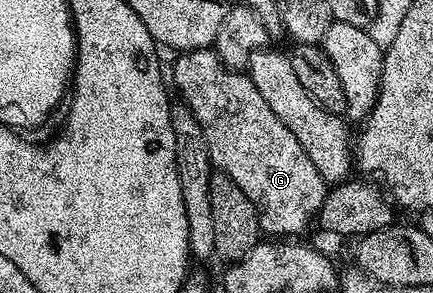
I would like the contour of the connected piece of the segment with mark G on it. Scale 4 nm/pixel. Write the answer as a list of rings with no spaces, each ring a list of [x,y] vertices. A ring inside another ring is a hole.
[[[213,47],[209,48],[193,48],[191,52],[181,53],[177,57],[178,61],[174,64],[174,84],[178,87],[181,103],[190,109],[190,113],[196,118],[196,122],[200,126],[200,130],[204,134],[204,142],[208,142],[208,154],[210,155],[210,163],[217,171],[226,172],[232,178],[232,182],[236,182],[236,186],[240,186],[240,190],[244,190],[244,194],[248,194],[248,198],[252,202],[252,206],[258,215],[258,227],[263,233],[271,232],[272,235],[278,236],[274,238],[294,238],[297,232],[305,230],[309,224],[315,223],[320,206],[324,202],[328,191],[327,181],[322,179],[320,173],[316,170],[316,166],[312,166],[312,158],[308,158],[308,154],[304,154],[304,146],[300,146],[300,142],[296,142],[296,134],[292,134],[292,130],[288,130],[288,126],[284,126],[284,122],[280,122],[280,118],[276,118],[276,114],[272,114],[272,109],[268,107],[268,102],[264,102],[264,98],[260,95],[260,90],[256,90],[256,86],[250,81],[249,75],[245,71],[226,68],[224,62],[218,57]]]

